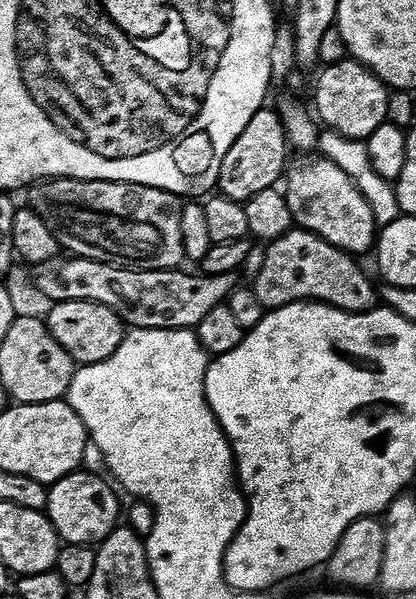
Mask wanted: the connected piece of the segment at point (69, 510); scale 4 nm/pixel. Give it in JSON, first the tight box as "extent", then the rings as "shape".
{"extent":[46,470,119,545],"shape":[[[75,470],[49,485],[46,494],[46,516],[52,522],[54,531],[63,545],[97,545],[109,532],[114,531],[118,520],[119,493],[109,488],[98,476],[90,472]]]}

